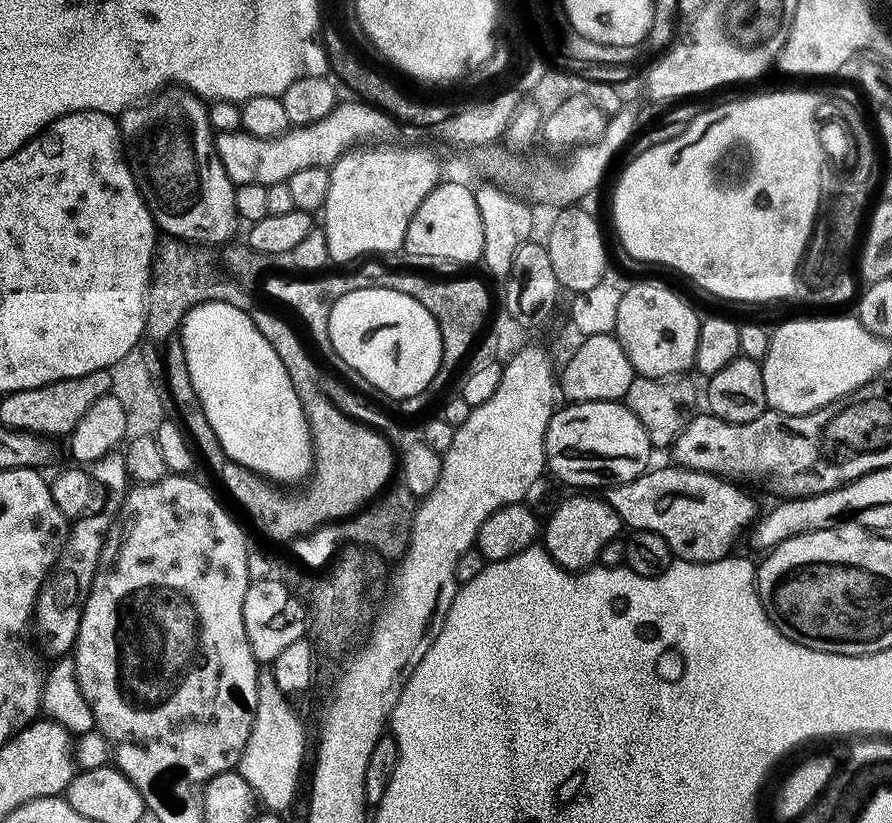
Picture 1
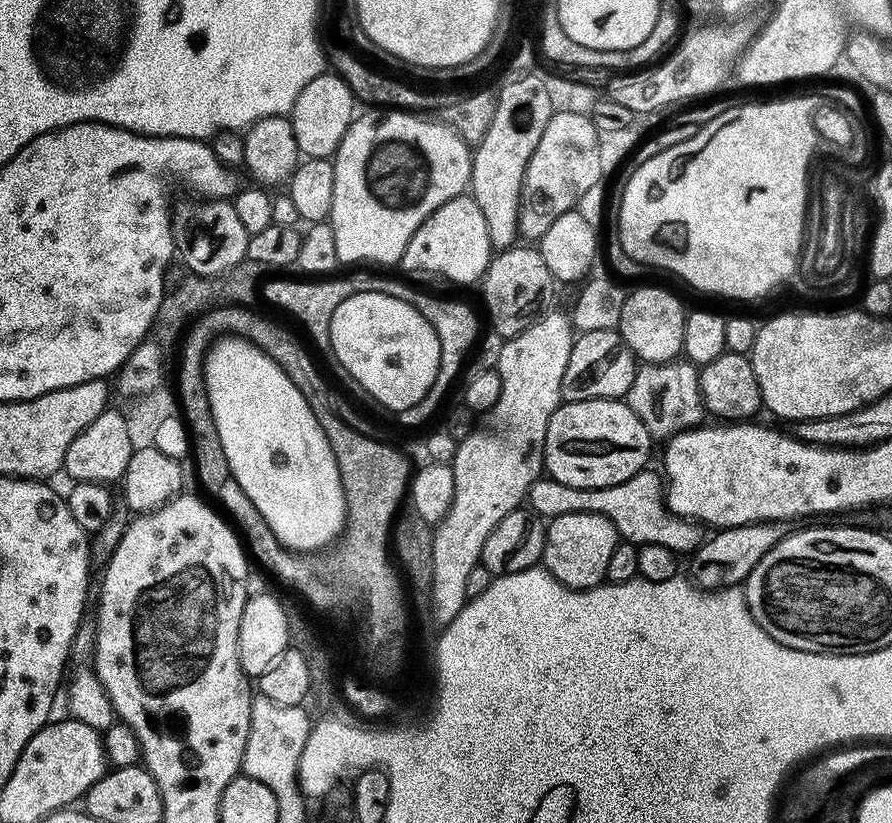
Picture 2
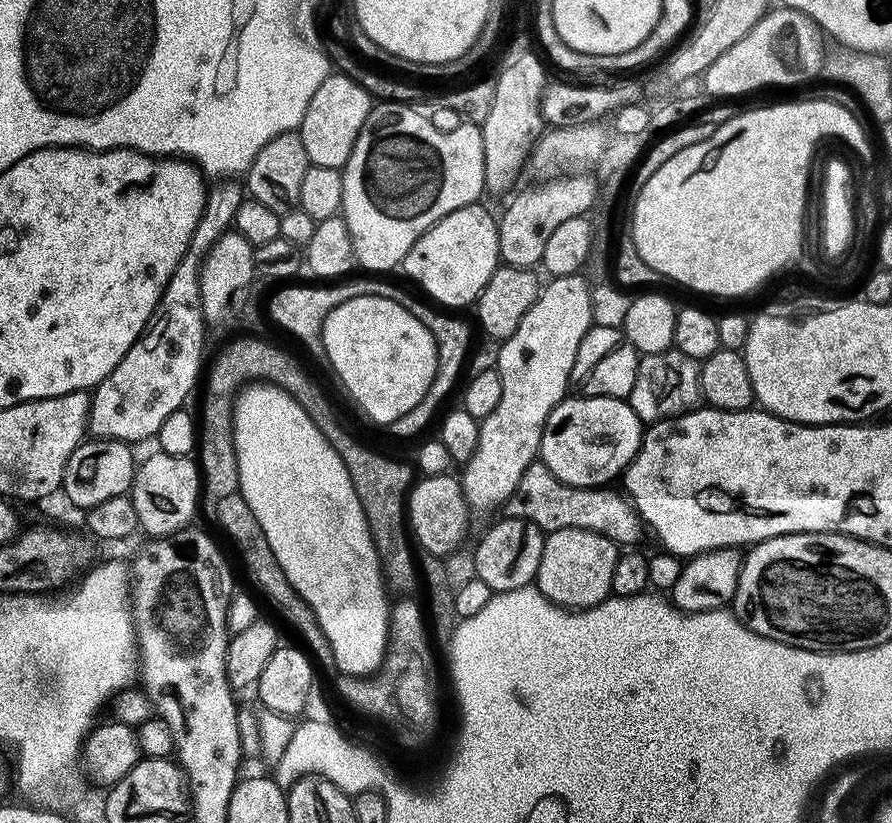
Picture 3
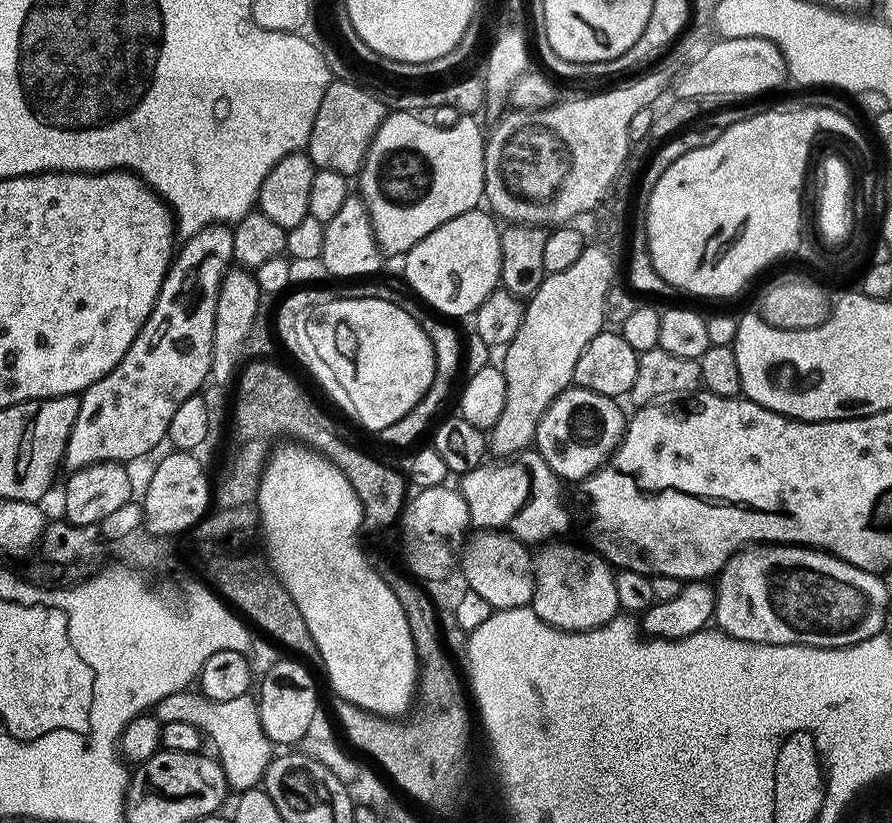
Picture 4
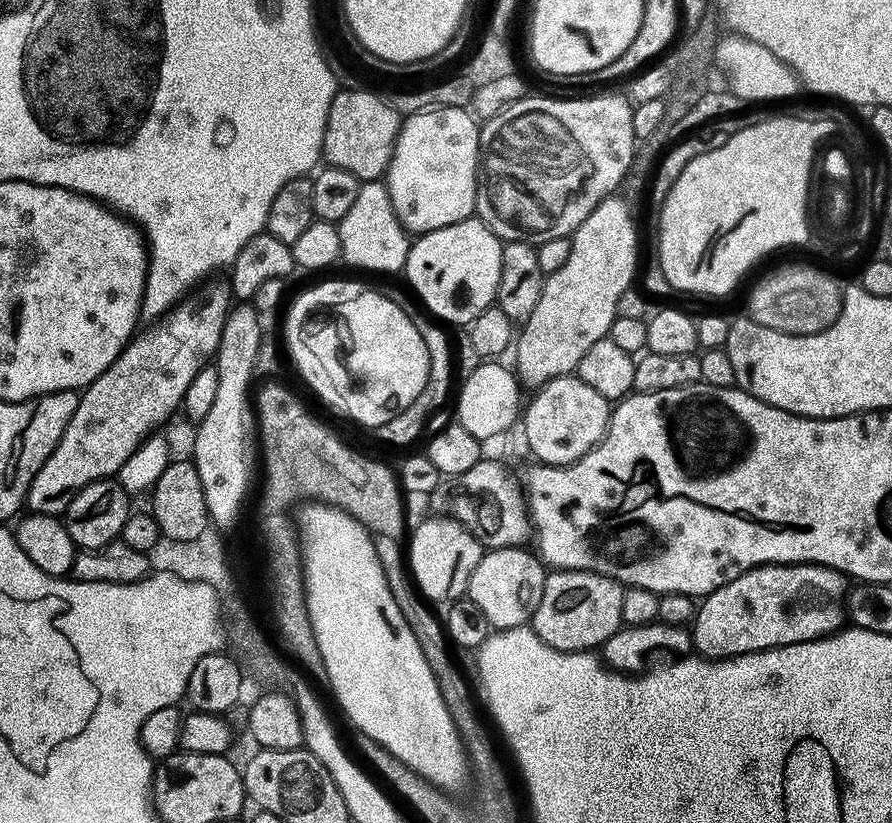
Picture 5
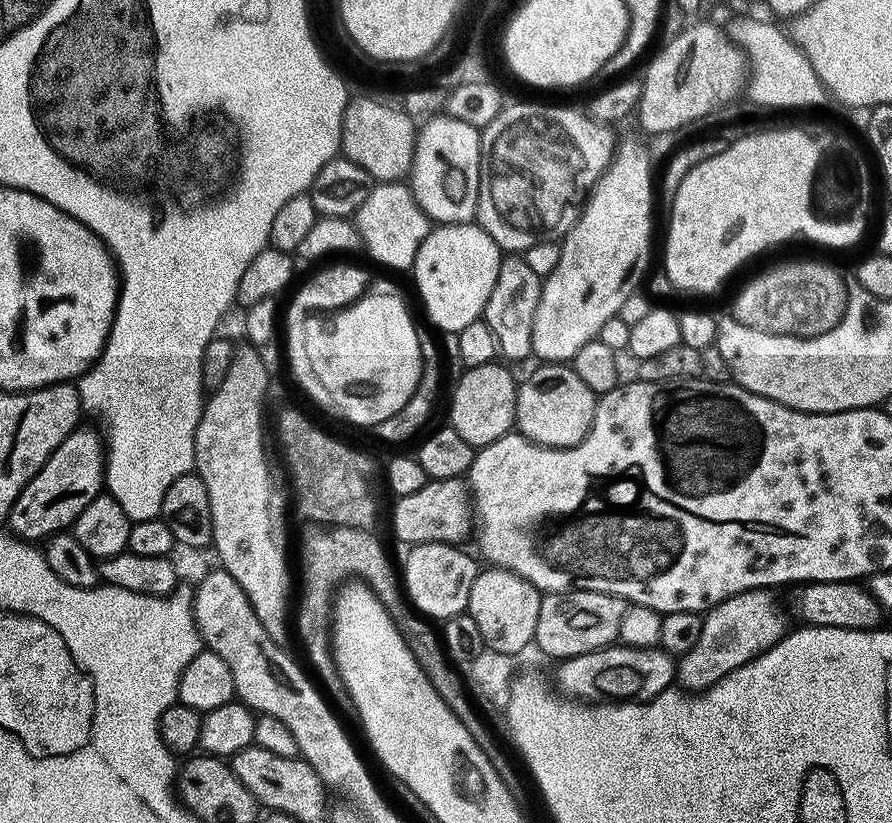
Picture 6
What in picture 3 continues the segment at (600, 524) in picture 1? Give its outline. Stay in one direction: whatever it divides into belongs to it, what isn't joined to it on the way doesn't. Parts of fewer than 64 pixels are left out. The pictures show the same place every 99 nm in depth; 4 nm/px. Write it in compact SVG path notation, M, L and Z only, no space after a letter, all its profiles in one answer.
M567 528L554 530L544 537L542 562L538 562L538 574L534 584L540 593L560 608L579 610L593 608L613 595L611 583L615 564L621 549L610 538L594 530Z

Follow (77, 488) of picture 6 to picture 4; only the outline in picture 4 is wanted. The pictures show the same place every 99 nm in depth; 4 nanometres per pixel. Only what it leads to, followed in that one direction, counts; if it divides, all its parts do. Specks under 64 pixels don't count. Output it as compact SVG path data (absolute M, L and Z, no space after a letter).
M211 224L187 237L181 248L179 245L150 318L146 318L142 330L138 330L138 338L130 342L130 350L122 354L118 366L85 388L80 396L78 418L74 418L74 430L70 430L64 451L65 469L85 468L88 464L107 460L129 462L128 460L142 459L147 452L152 452L160 443L165 443L170 420L177 413L178 406L205 387L208 372L212 369L214 310L218 308L218 290L225 272L233 263L232 231L227 224Z

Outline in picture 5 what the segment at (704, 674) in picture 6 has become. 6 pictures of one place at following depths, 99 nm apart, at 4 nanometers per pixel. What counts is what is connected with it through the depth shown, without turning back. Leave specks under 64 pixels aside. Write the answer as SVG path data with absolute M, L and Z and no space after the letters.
M763 564L751 568L699 601L690 621L692 647L707 659L727 660L729 656L831 636L845 627L849 591L843 572L821 564Z

